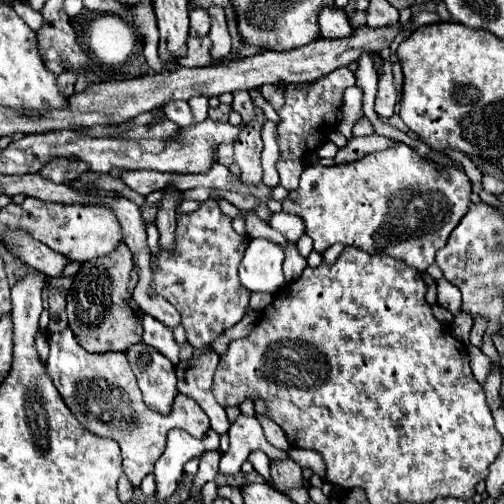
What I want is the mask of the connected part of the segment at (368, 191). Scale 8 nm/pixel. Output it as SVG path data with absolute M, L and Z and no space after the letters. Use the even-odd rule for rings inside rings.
M398 144L398 148L386 148L374 154L368 154L356 162L336 164L336 166L306 166L300 176L300 186L288 192L282 202L282 210L288 214L298 214L306 222L306 234L314 240L314 250L324 252L336 242L346 246L360 248L368 254L388 254L398 260L404 260L408 266L414 266L420 272L434 262L436 252L446 244L450 232L464 216L470 204L472 182L466 172L458 166L434 164L418 156L412 148ZM404 228L404 238L390 238L392 232Z

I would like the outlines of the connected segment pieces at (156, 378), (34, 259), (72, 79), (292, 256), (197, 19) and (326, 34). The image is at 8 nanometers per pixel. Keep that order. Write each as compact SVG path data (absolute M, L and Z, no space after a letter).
M144 342L132 344L124 354L128 358L128 364L132 366L134 376L138 378L144 402L152 410L168 414L168 410L172 408L172 400L178 392L174 364L168 358L164 358L164 354L152 350L152 346Z
M24 230L4 236L4 242L8 242L12 252L26 266L40 270L48 278L62 278L62 272L64 272L64 266L68 264L68 260L62 254L50 250L48 246L36 242L30 234L24 234Z
M66 68L60 76L58 76L58 88L62 94L74 94L74 84L76 84L76 72Z
M288 242L286 246L286 260L284 260L284 278L290 282L290 280L296 280L302 270L306 268L306 258L302 258L296 250L296 244L294 242Z
M204 8L190 10L190 36L206 36L210 30L210 18Z
M322 8L318 14L318 24L322 38L350 38L354 32L342 8Z

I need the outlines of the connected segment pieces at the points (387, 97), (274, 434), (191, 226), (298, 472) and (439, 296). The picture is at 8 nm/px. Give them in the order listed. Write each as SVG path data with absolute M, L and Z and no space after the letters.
M386 60L384 62L384 74L380 76L378 82L378 94L376 94L376 112L382 118L390 118L394 114L394 104L396 104L396 90L392 84L392 66Z
M260 414L257 416L260 422L264 435L270 444L280 450L288 451L291 444L288 442L284 431L275 422L272 422L268 417Z
M206 200L196 212L176 216L176 250L168 254L160 246L160 254L152 254L150 266L154 278L150 282L150 294L162 296L180 312L186 342L192 348L208 352L210 342L246 314L250 292L240 284L238 264L248 242L250 238L240 236L232 228L232 220L222 214L220 206L214 200Z
M290 458L274 460L272 468L270 468L270 476L272 476L276 490L280 490L280 492L302 486L302 468L296 462L292 462Z
M444 278L436 280L436 300L440 306L448 308L452 314L460 312L460 290Z

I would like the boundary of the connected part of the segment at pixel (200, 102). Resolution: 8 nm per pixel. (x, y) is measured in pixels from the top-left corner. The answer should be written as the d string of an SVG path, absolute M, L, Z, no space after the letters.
M194 96L194 98L188 100L188 104L192 108L192 114L194 114L196 122L206 120L206 116L208 116L208 98L206 96Z

